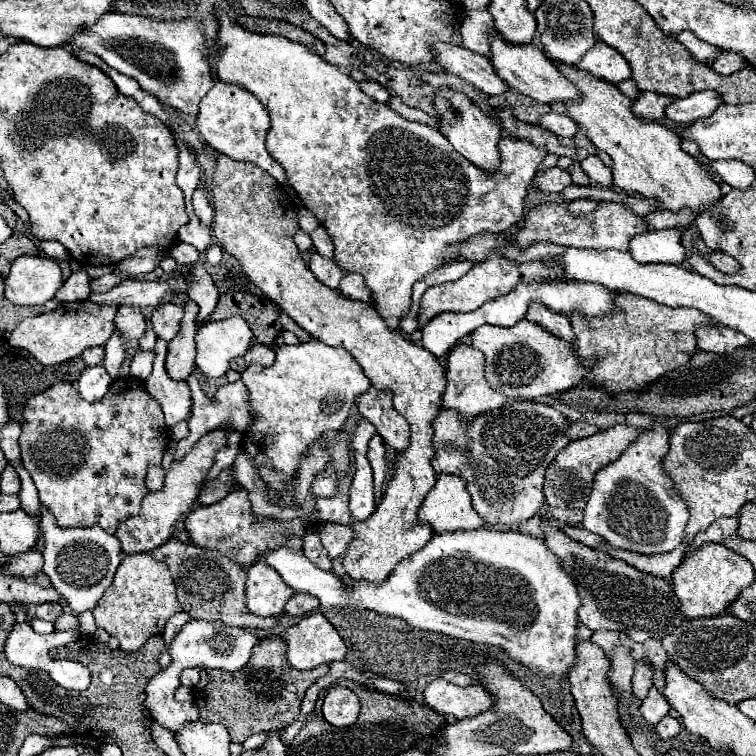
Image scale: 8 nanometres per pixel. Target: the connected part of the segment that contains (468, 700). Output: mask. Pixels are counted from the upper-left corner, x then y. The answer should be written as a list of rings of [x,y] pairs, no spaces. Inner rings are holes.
[[[442,678],[432,680],[424,688],[424,702],[432,710],[446,716],[454,716],[458,720],[468,718],[468,716],[478,716],[480,712],[492,706],[488,692],[484,692],[480,684],[460,688],[456,684],[448,684]]]

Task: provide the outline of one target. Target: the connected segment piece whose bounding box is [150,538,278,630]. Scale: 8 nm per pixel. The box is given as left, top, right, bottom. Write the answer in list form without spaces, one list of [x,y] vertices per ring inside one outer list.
[[[170,538],[166,544],[150,552],[152,558],[164,562],[176,582],[178,602],[192,620],[224,622],[226,626],[238,626],[248,630],[270,630],[278,624],[278,618],[260,618],[248,612],[244,604],[246,592],[246,570],[226,556],[214,550],[202,550],[194,544],[182,544],[178,538]]]

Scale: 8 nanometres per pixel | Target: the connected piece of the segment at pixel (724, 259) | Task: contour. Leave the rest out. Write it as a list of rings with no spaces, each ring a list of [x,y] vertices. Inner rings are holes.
[[[702,252],[702,256],[716,268],[716,270],[720,270],[720,272],[734,272],[736,268],[738,268],[738,264],[736,264],[736,260],[732,260],[728,254],[724,254],[724,252]]]

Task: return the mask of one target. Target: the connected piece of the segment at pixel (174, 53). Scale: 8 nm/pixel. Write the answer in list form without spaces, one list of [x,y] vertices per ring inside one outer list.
[[[106,12],[94,24],[76,32],[66,44],[70,44],[72,52],[86,50],[100,56],[108,66],[138,80],[158,100],[168,100],[172,108],[196,116],[202,96],[212,88],[202,34],[202,24],[196,20],[158,22],[146,16]]]

